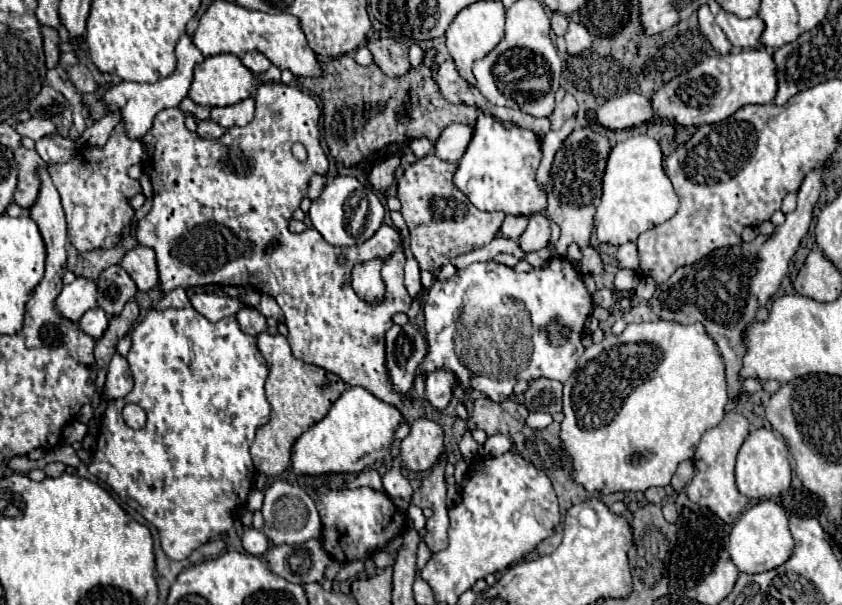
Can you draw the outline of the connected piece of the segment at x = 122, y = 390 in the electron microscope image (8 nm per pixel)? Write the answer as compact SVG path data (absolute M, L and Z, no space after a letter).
M116 353L110 361L108 367L108 377L106 377L106 387L104 387L104 397L106 399L120 399L132 391L132 373L128 369L126 357Z

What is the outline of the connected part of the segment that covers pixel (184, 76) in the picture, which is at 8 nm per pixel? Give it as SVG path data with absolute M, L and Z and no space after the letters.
M186 33L180 37L178 45L176 45L176 57L178 57L178 67L176 71L166 77L160 79L156 83L132 83L132 81L122 81L114 87L110 87L104 95L104 101L108 103L110 111L122 111L122 123L126 125L126 133L132 139L144 137L150 127L152 127L152 119L158 111L162 109L170 109L170 107L178 107L178 103L188 95L188 89L192 85L192 73L194 67L200 65L204 61L204 55L200 53L200 49L196 49L196 45L192 43L192 37Z

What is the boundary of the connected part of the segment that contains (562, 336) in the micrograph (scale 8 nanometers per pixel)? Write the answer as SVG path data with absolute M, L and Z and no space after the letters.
M550 321L544 331L548 333L548 341L552 341L552 345L562 345L564 341L568 341L566 333L564 333L564 327L558 323L558 321Z

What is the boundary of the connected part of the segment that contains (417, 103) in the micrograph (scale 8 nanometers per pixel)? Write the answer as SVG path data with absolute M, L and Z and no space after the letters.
M340 55L324 63L322 71L322 77L300 77L298 83L320 97L326 145L330 155L344 167L360 163L390 143L404 143L418 137L428 137L434 143L450 123L472 123L478 117L478 111L468 105L444 101L432 69L426 65L410 69L404 77L388 77L374 63L362 67L352 55Z

